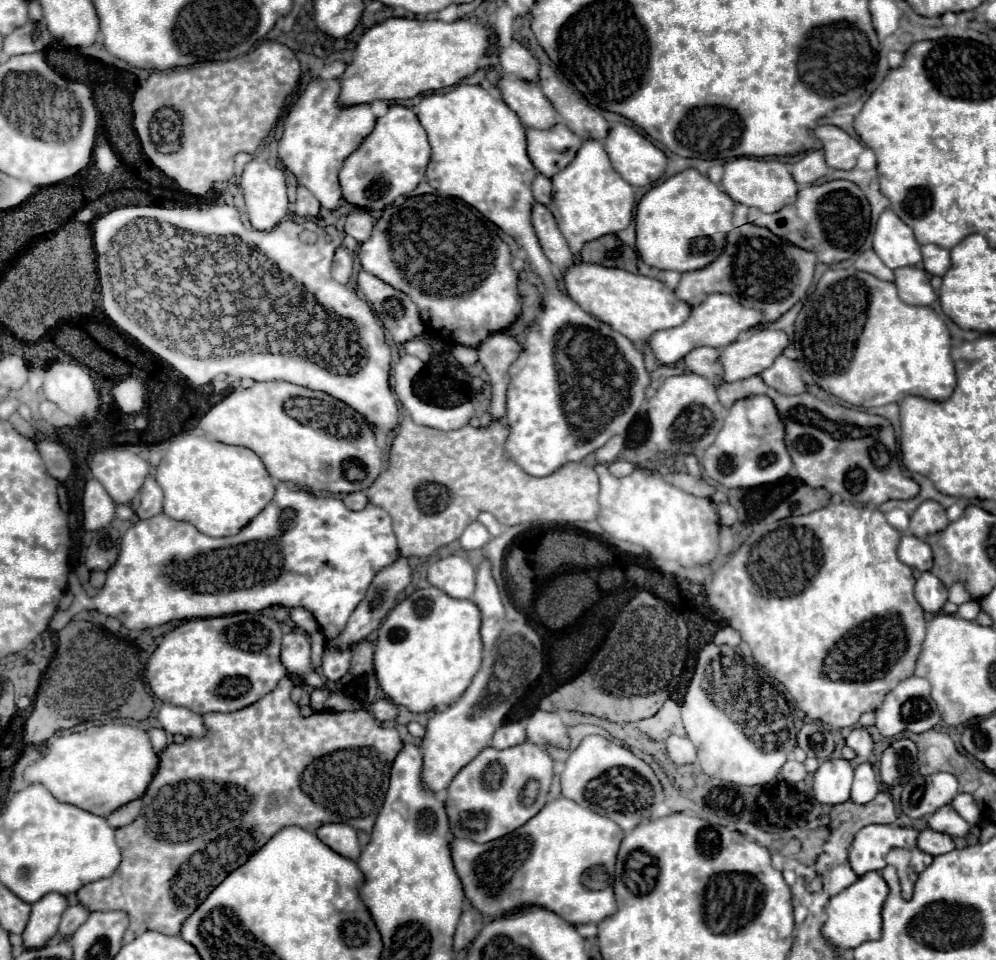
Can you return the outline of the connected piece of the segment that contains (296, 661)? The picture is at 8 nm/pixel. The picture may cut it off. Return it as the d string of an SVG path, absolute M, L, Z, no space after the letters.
M290 632L282 638L282 664L290 674L300 674L312 688L322 688L324 680L310 668L310 642L302 632Z

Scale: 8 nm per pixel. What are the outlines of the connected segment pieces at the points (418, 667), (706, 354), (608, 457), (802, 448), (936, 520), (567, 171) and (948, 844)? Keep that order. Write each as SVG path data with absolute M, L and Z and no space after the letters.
M432 586L410 594L388 614L378 630L374 670L384 694L394 704L406 706L410 712L428 712L438 704L452 704L458 700L482 664L484 644L480 638L480 624L480 610L470 600L456 600Z
M694 348L684 356L684 364L690 372L696 372L714 384L722 384L720 380L720 364L716 364L718 350L716 348Z
M612 438L604 448L600 448L600 450L594 452L594 460L598 464L612 464L618 458L618 454L620 454L622 448L624 448L624 442L620 438Z
M750 376L748 380L722 384L718 388L718 400L726 408L730 408L736 400L756 394L770 396L780 420L784 420L786 448L794 462L796 478L800 478L804 484L812 488L824 486L830 494L838 494L844 502L876 506L892 498L908 500L918 494L918 484L900 472L894 430L886 418L838 404L824 404L810 392L800 396L778 394L776 390L768 388L760 376Z
M934 500L922 502L910 516L910 532L918 538L942 532L946 526L948 526L946 510Z
M586 140L572 164L552 176L552 202L548 210L554 214L574 258L578 258L586 242L628 228L634 210L634 190L610 166L602 142Z
M926 828L924 832L920 832L918 836L918 848L924 850L926 854L932 854L932 856L940 856L940 854L948 854L956 848L952 836L948 834L942 834L942 832L934 832L930 828Z

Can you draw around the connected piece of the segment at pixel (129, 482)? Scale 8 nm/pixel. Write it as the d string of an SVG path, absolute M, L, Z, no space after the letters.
M118 450L112 454L96 452L90 470L116 504L130 504L142 488L150 466L138 454Z

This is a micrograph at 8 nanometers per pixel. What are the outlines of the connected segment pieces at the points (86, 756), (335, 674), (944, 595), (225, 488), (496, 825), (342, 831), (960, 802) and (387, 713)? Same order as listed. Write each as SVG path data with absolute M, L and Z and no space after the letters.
M112 722L86 728L68 736L58 736L50 752L24 770L28 782L44 784L60 802L74 804L96 816L110 816L128 802L142 798L160 764L146 730Z
M326 650L322 656L322 674L330 680L330 682L338 682L350 666L350 650L344 652L332 652Z
M922 572L922 576L916 580L914 594L916 594L916 600L922 606L922 610L932 612L932 614L942 610L944 602L948 600L948 590L930 572Z
M188 432L172 438L166 456L156 468L156 482L164 490L164 514L174 520L186 520L208 536L238 534L254 516L262 512L262 508L274 496L274 478L268 474L262 460L252 450L242 446L228 446Z
M532 742L506 750L484 748L454 776L446 790L444 804L452 836L482 844L514 832L542 810L552 776L554 762L550 754Z
M324 824L318 828L316 836L330 846L334 852L338 852L344 858L358 860L360 856L360 842L356 838L356 830L348 824Z
M958 794L954 800L952 800L952 808L968 822L968 824L978 824L980 820L980 810L974 802L974 798L970 794Z
M378 700L374 702L372 706L372 714L380 720L380 722L388 722L388 720L394 720L398 716L398 708L390 702L390 700Z

